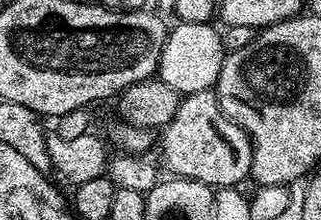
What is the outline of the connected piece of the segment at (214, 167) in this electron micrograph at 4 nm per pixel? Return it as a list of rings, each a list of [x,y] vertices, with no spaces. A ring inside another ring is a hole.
[[[203,89],[187,94],[181,100],[178,111],[168,125],[164,126],[158,137],[158,149],[164,156],[163,168],[169,169],[169,174],[180,179],[197,181],[203,185],[210,185],[216,189],[231,189],[239,186],[240,181],[248,181],[252,172],[252,139],[244,132],[241,125],[236,125],[223,116],[219,105],[216,103],[216,95],[212,89]]]

